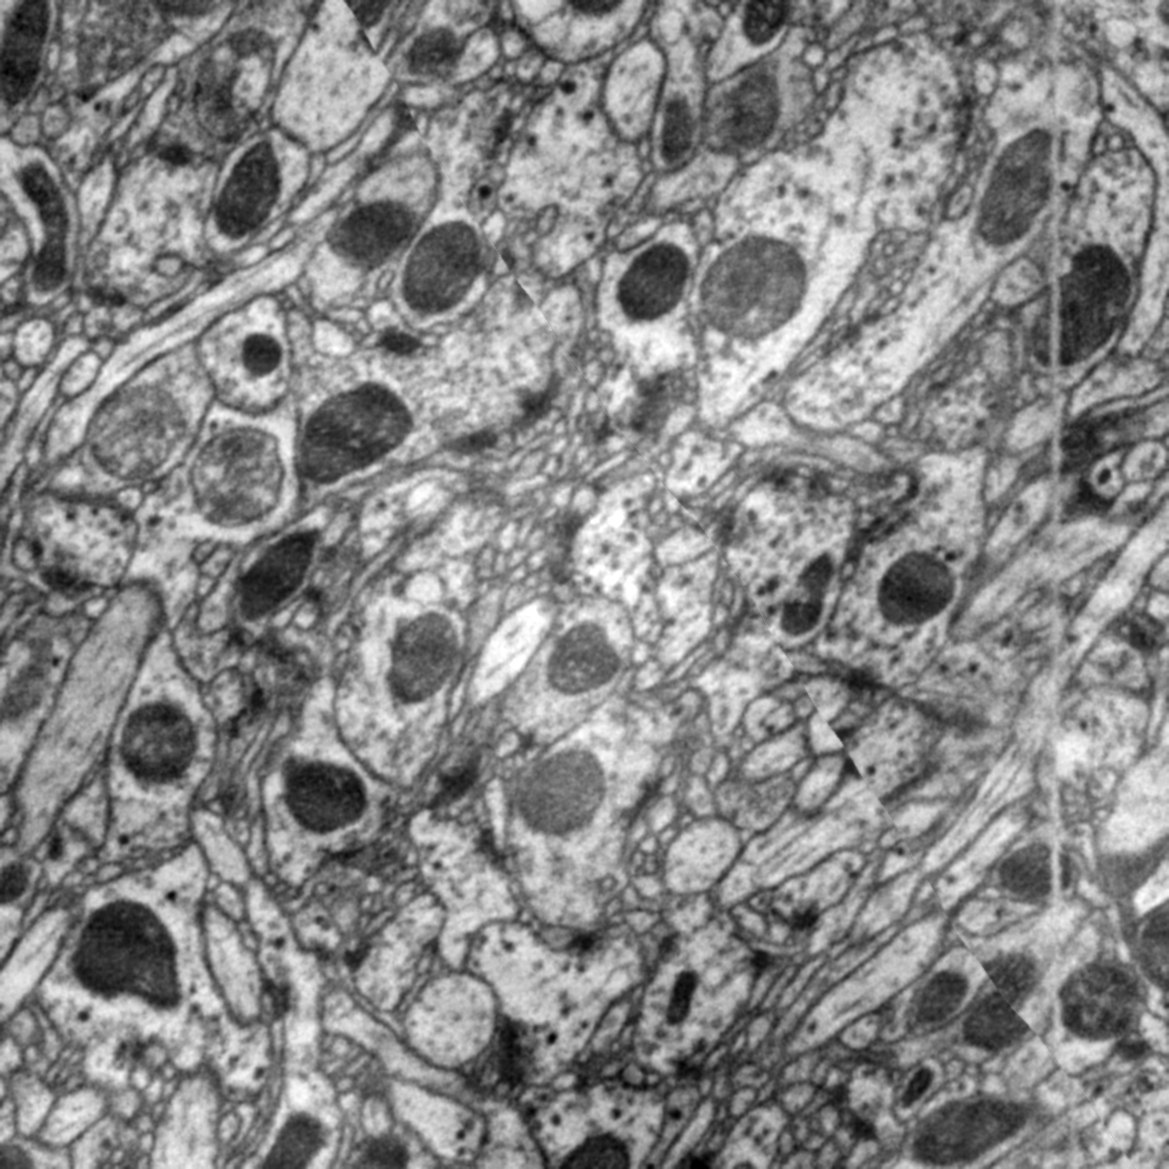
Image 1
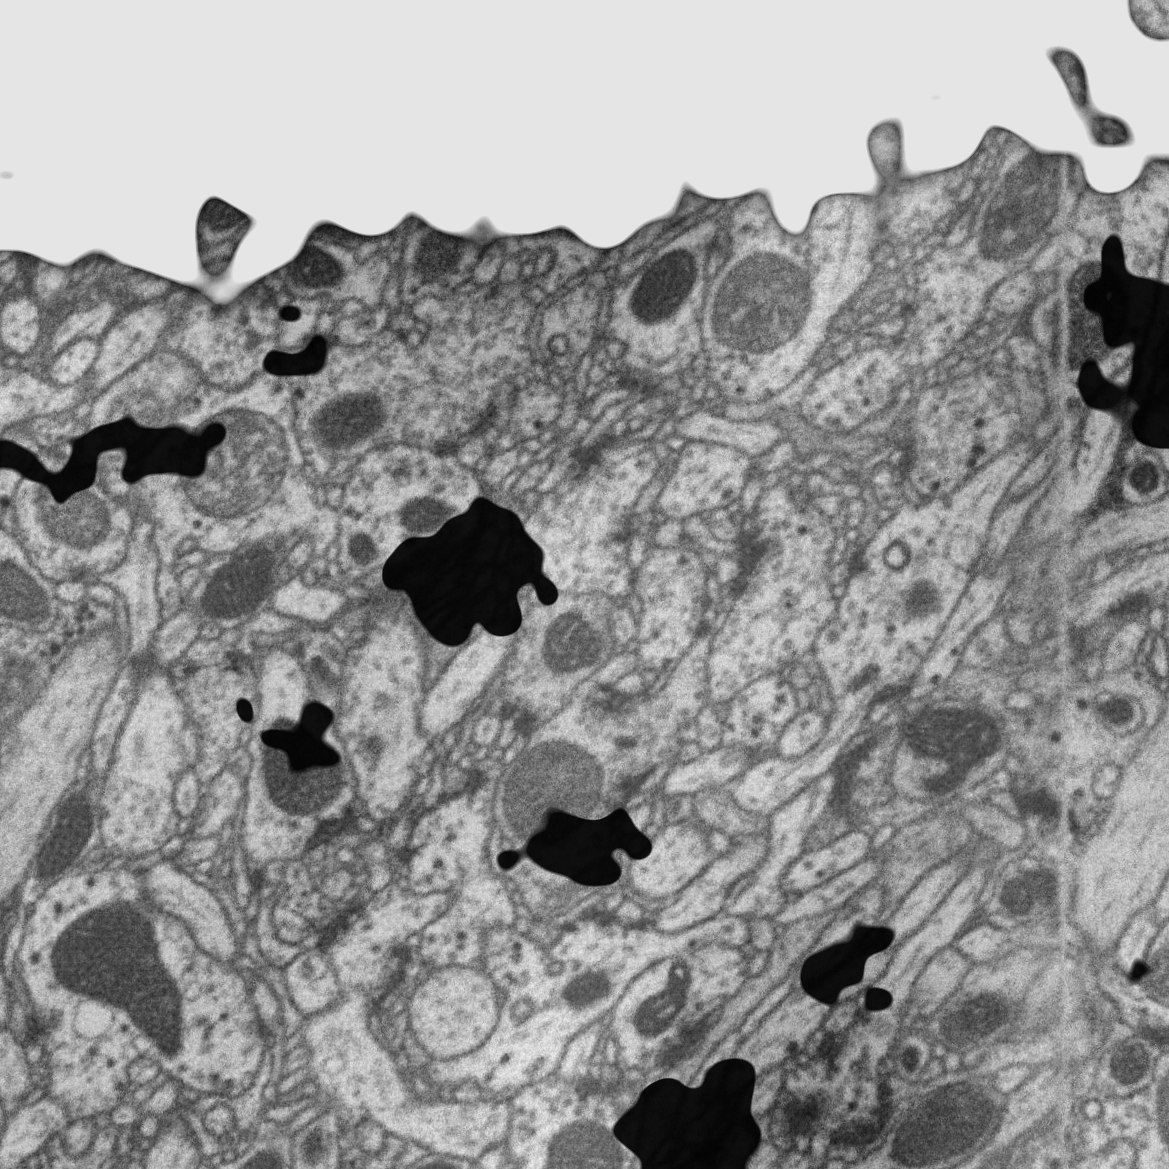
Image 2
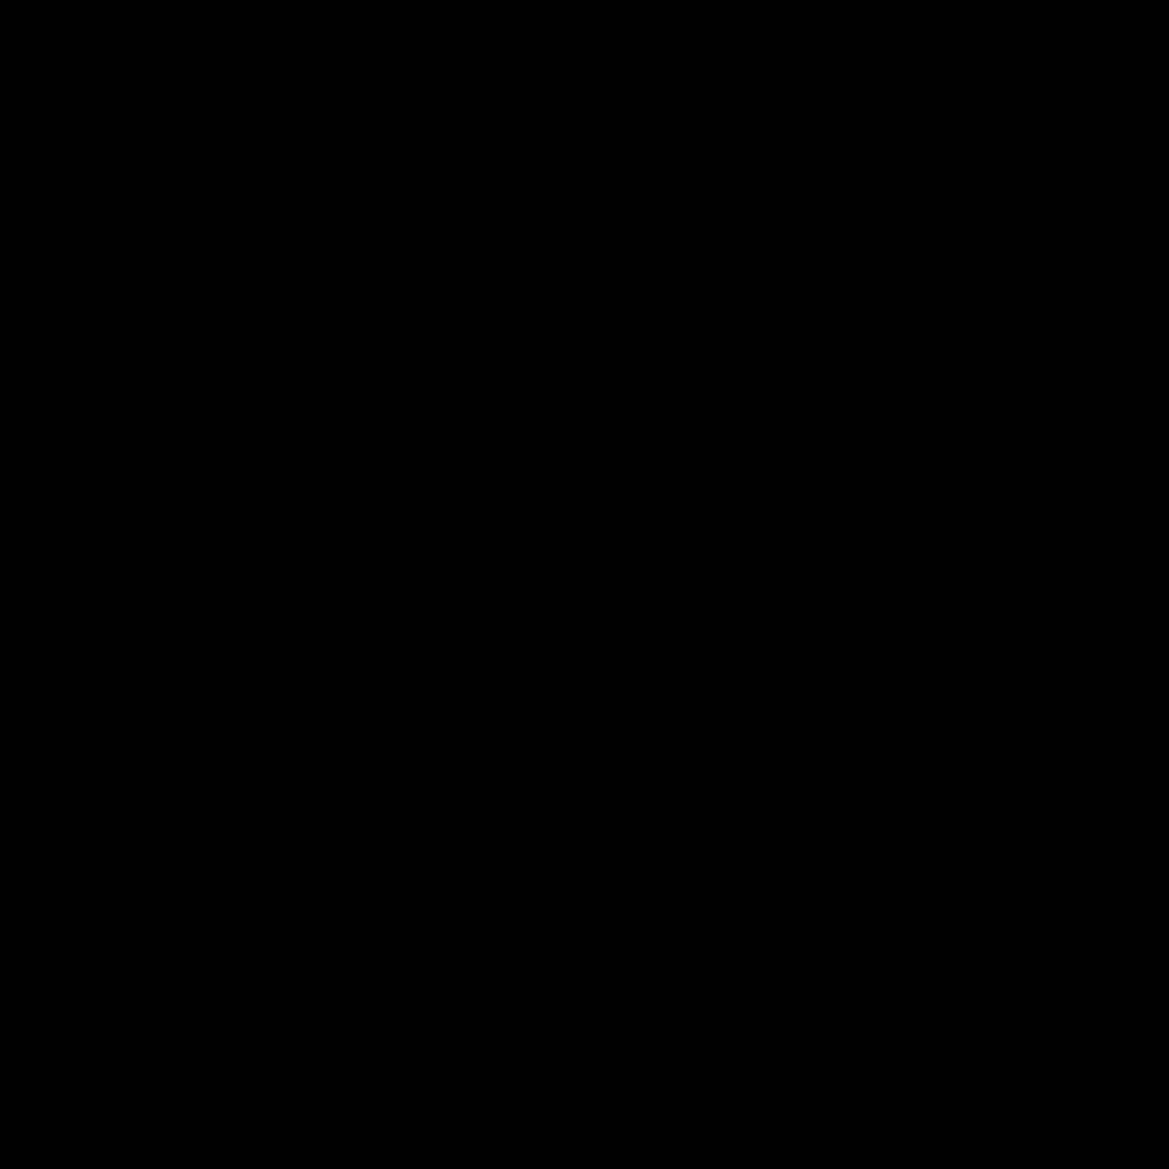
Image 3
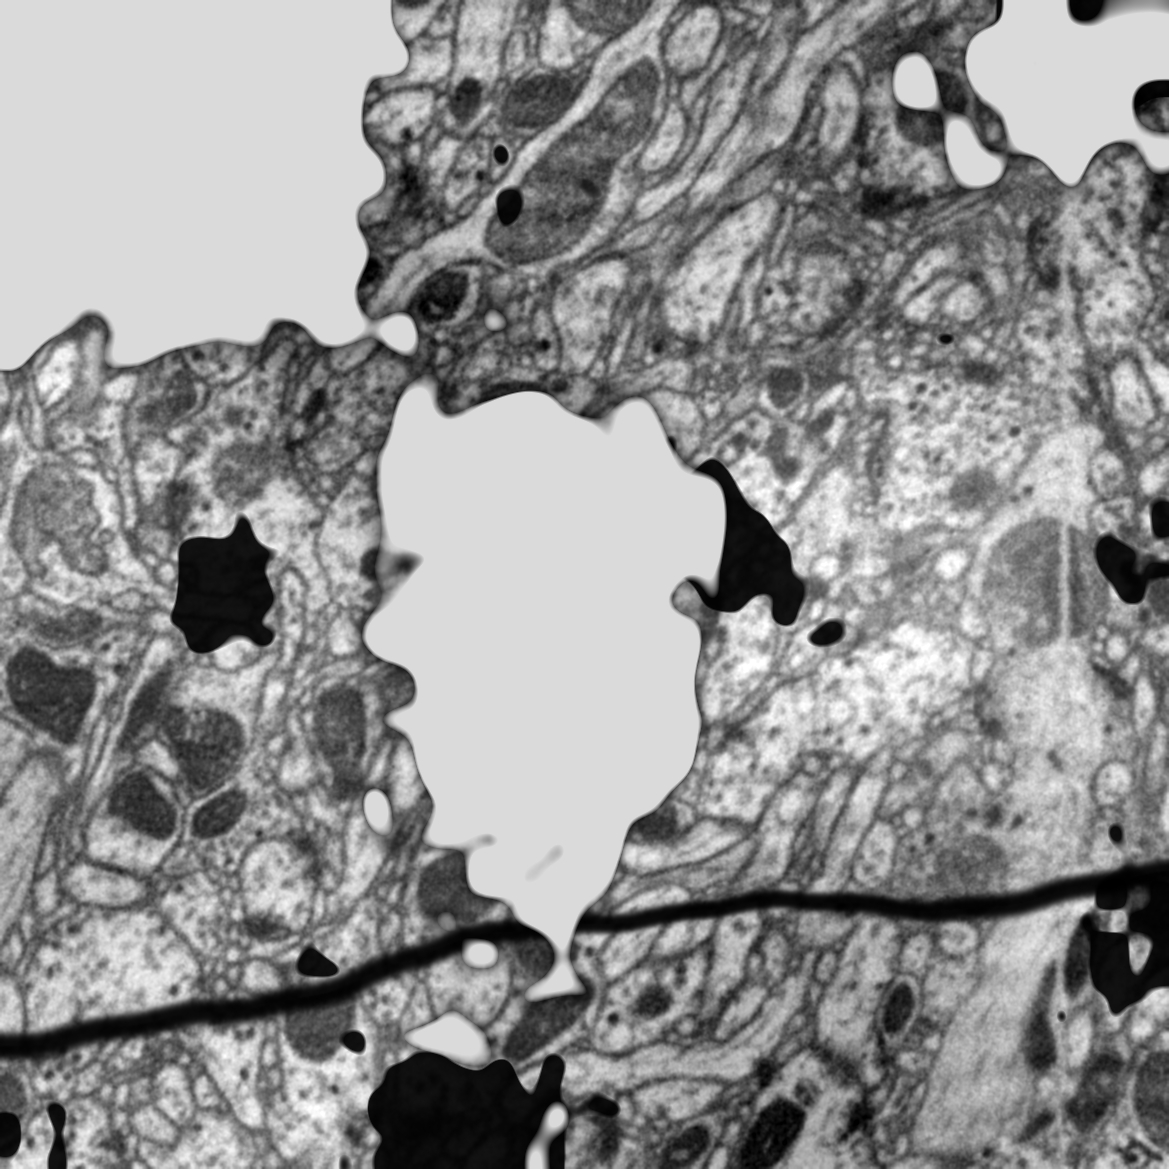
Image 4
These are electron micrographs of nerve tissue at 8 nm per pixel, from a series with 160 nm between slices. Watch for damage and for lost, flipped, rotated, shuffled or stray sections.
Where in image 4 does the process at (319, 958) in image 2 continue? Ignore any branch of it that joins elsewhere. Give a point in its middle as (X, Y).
(262, 978)

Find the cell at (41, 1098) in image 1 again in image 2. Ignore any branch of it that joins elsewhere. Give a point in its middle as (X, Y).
(3, 1060)

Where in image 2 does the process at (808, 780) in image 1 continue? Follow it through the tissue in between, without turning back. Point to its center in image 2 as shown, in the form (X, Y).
(789, 825)

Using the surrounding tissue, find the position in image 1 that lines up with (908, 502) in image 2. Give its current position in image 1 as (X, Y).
(900, 490)

